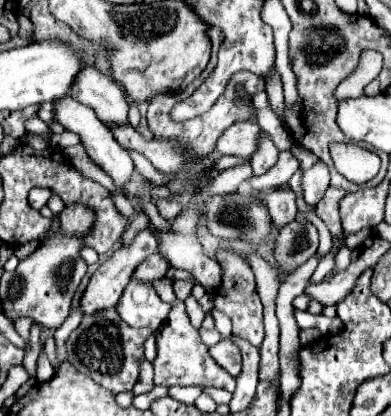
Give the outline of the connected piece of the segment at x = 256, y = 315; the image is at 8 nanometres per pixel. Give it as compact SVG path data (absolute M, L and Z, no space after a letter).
M220 248L216 252L216 260L222 268L222 284L214 296L214 308L222 310L226 316L230 316L232 320L232 332L244 340L248 340L254 346L260 346L264 340L264 326L262 326L262 304L260 304L260 296L256 292L256 284L254 284L254 272L250 268L250 264L238 256L234 250L230 248Z

